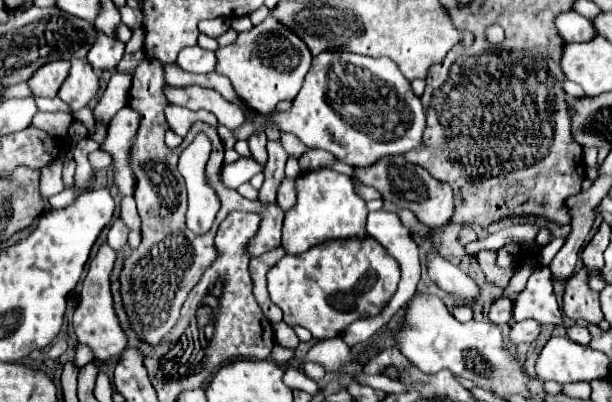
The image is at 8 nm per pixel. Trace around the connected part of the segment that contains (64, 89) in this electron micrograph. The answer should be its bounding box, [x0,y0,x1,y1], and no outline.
[59,59,99,111]

